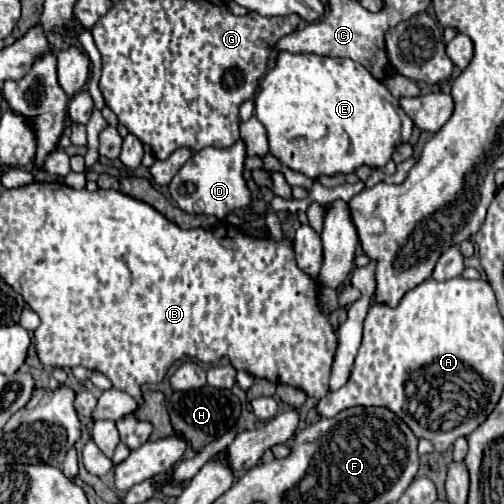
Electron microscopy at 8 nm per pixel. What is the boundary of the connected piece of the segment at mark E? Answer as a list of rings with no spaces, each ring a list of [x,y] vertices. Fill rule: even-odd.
[[[281,52],[277,56],[277,66],[265,74],[261,92],[255,98],[255,116],[267,128],[269,152],[285,166],[301,170],[309,178],[315,178],[317,174],[333,176],[337,172],[351,174],[363,164],[385,166],[391,160],[393,150],[409,142],[415,128],[399,100],[389,94],[389,88],[361,64],[351,58],[325,58],[317,54],[291,52]]]

